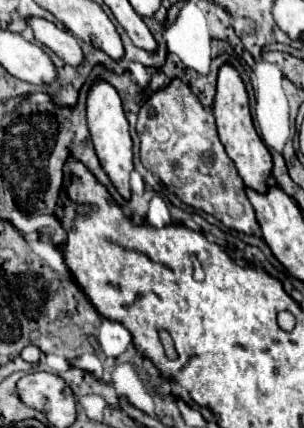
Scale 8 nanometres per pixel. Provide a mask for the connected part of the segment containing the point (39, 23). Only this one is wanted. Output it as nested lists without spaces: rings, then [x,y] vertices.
[[[28,16],[26,22],[32,28],[34,38],[40,44],[48,46],[66,64],[70,64],[70,66],[80,66],[82,64],[84,56],[82,56],[82,50],[80,50],[80,42],[78,42],[78,38],[74,34],[70,34],[66,30],[60,30],[56,24],[48,22],[46,18]]]

